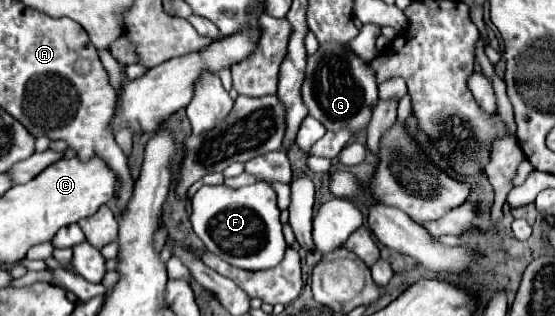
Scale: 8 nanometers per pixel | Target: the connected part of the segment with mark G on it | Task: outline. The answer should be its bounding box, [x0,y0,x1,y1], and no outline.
[302,43,378,131]

